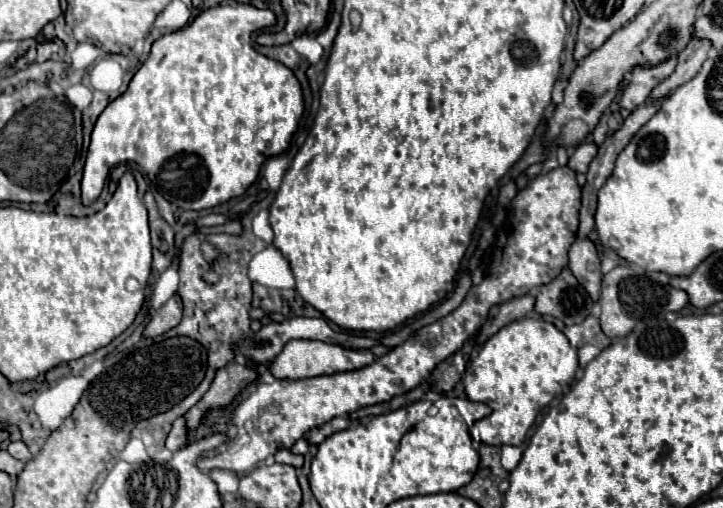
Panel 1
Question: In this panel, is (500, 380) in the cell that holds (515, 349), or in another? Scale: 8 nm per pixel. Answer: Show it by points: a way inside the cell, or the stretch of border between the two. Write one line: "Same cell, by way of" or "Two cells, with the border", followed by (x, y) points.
Same cell, by way of (521, 371), (515, 378)

